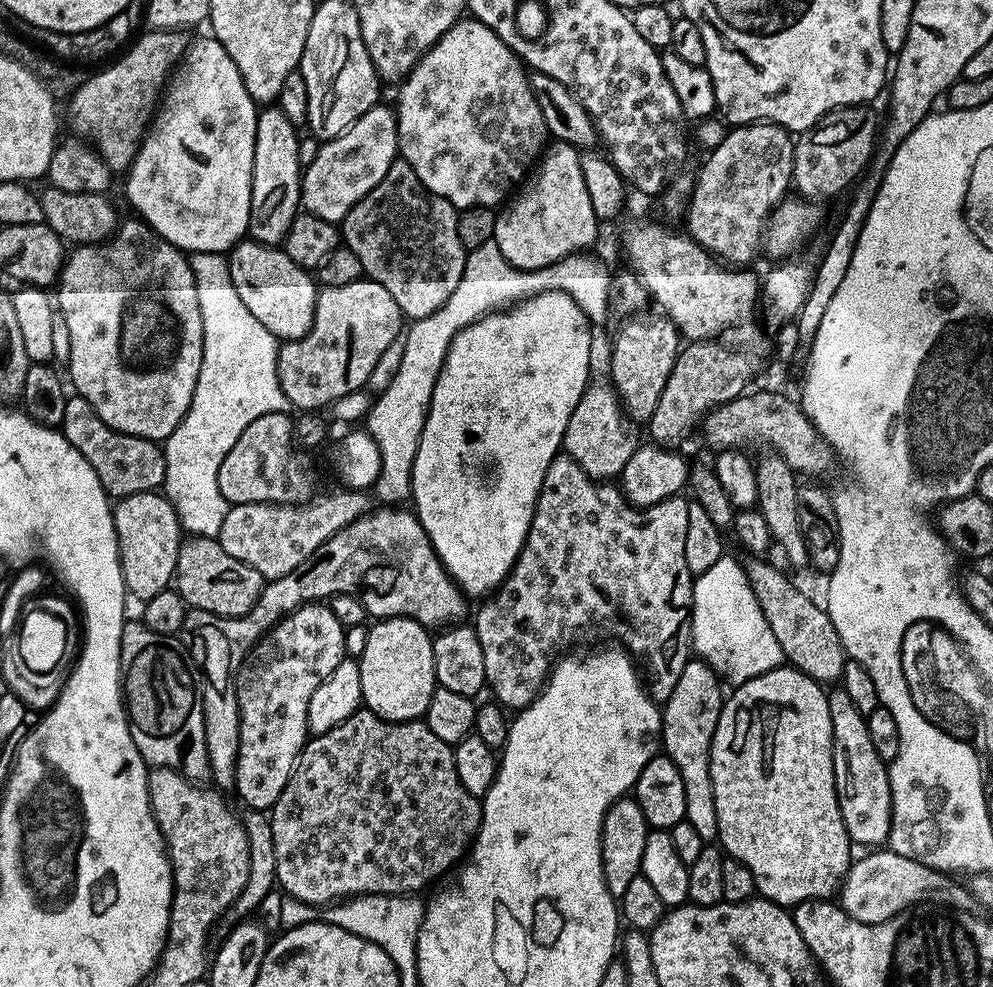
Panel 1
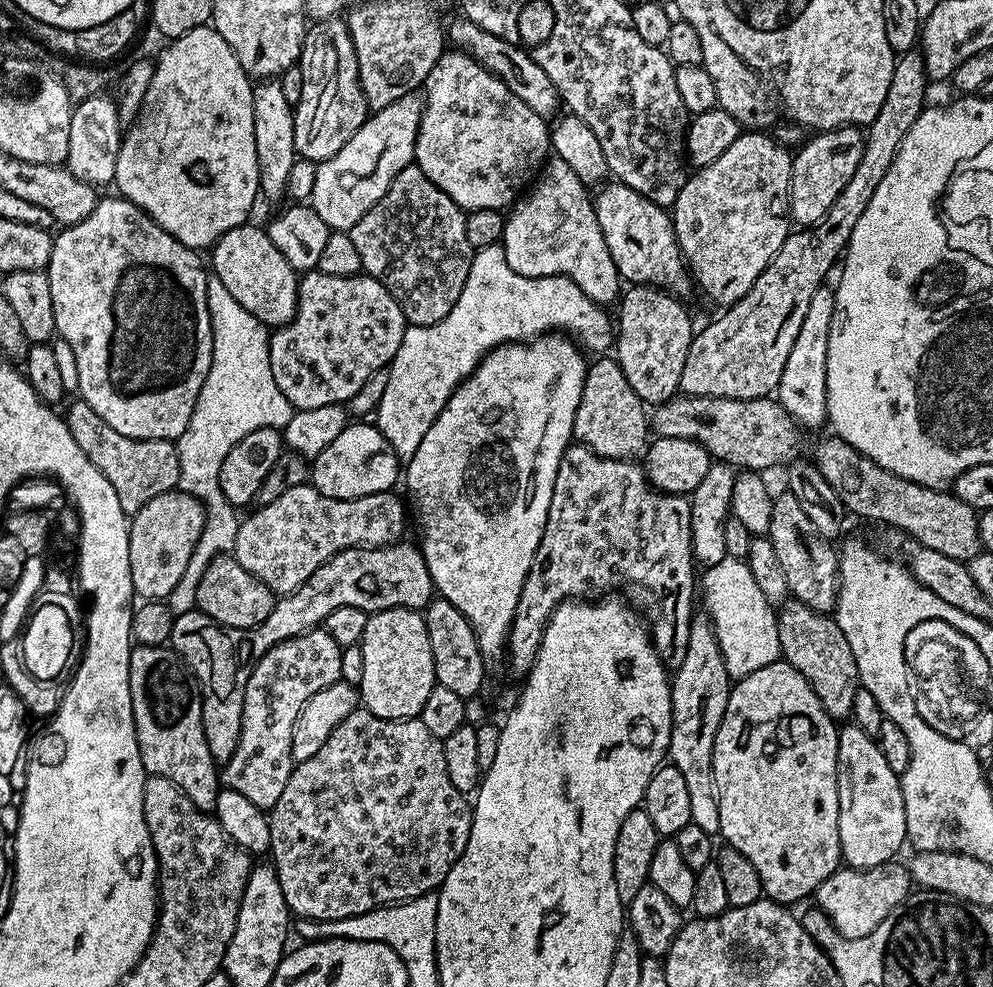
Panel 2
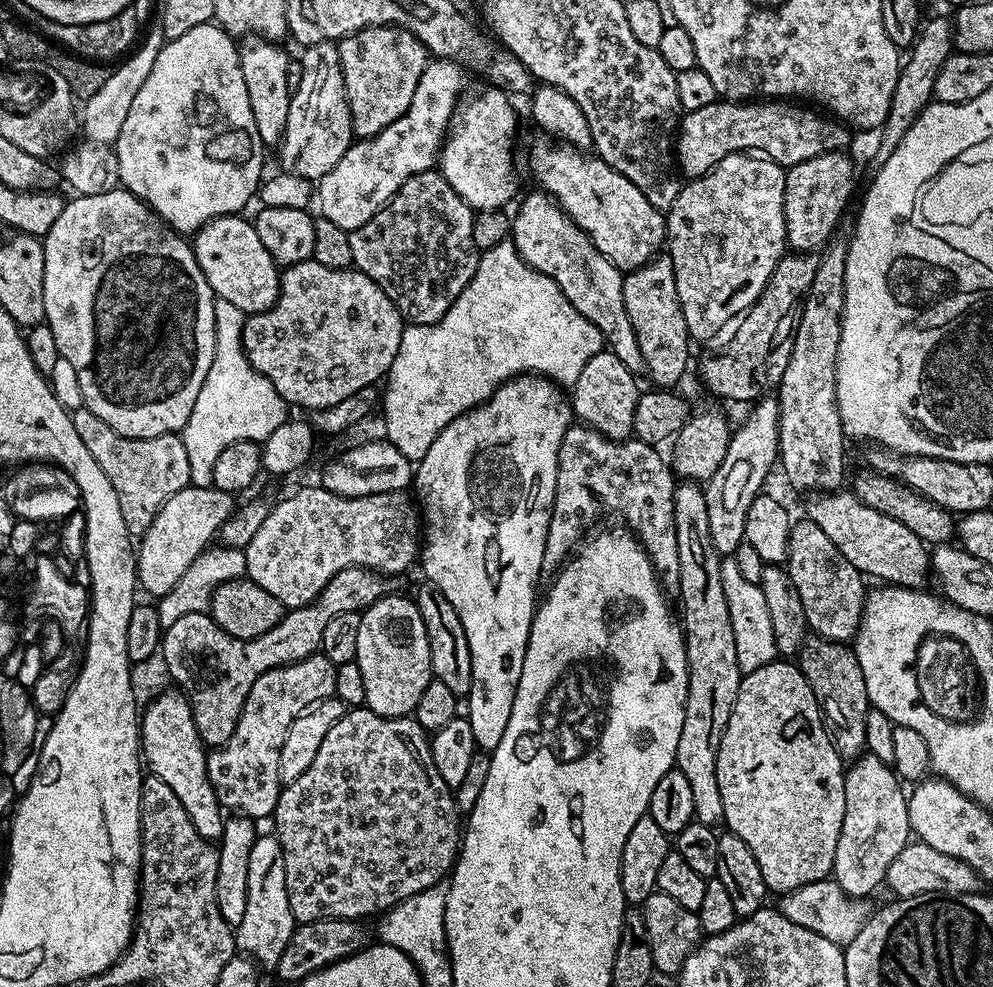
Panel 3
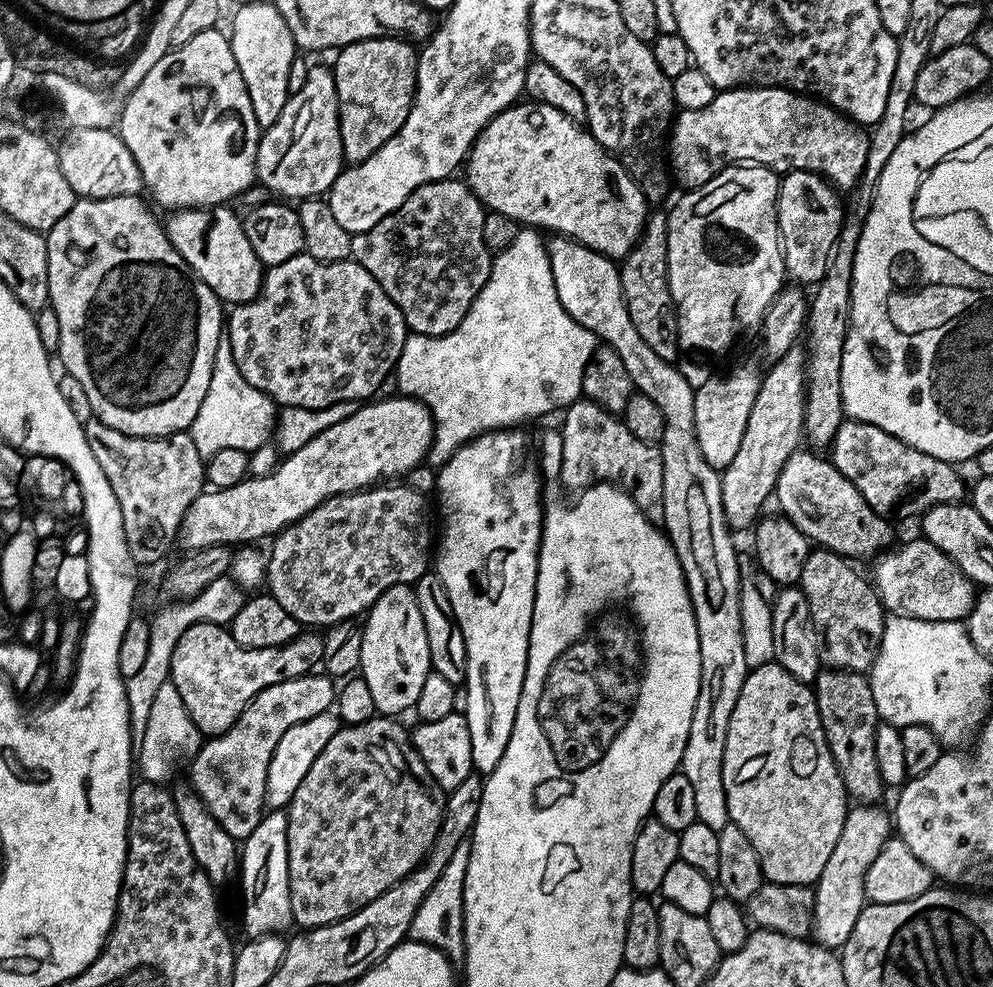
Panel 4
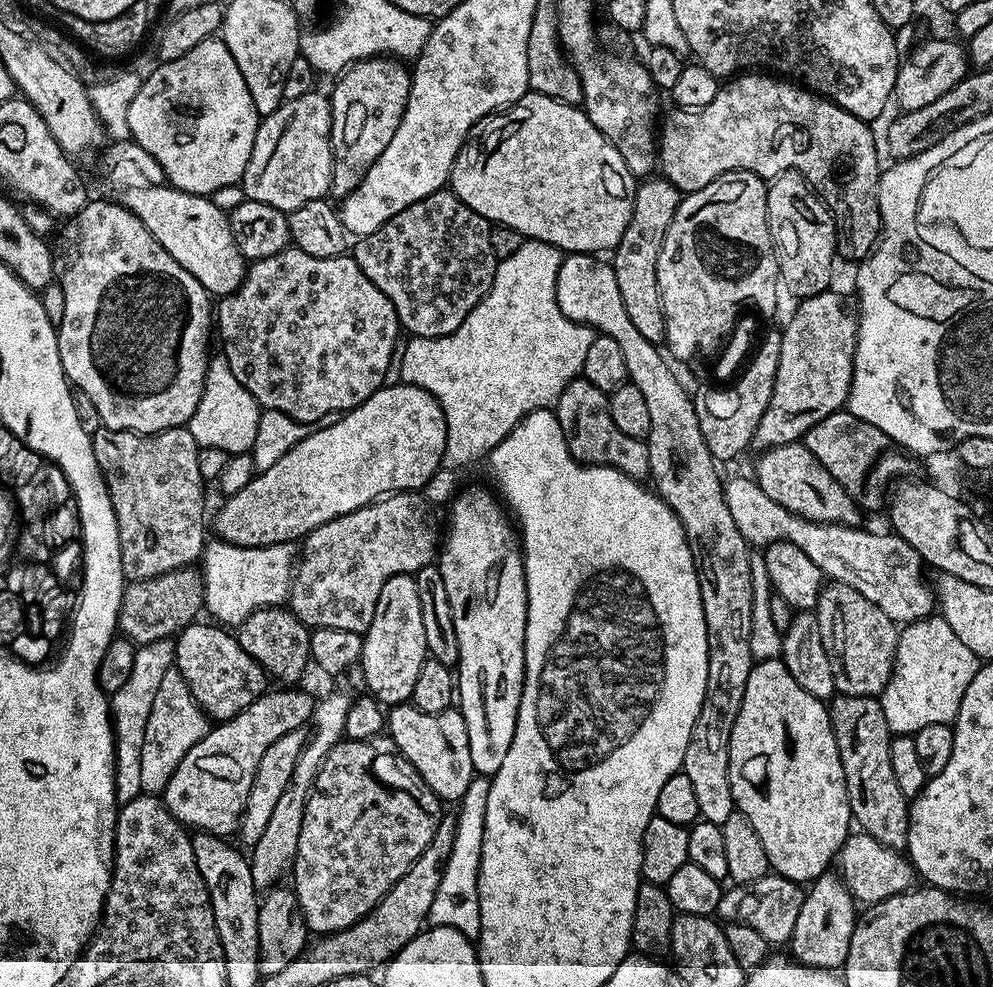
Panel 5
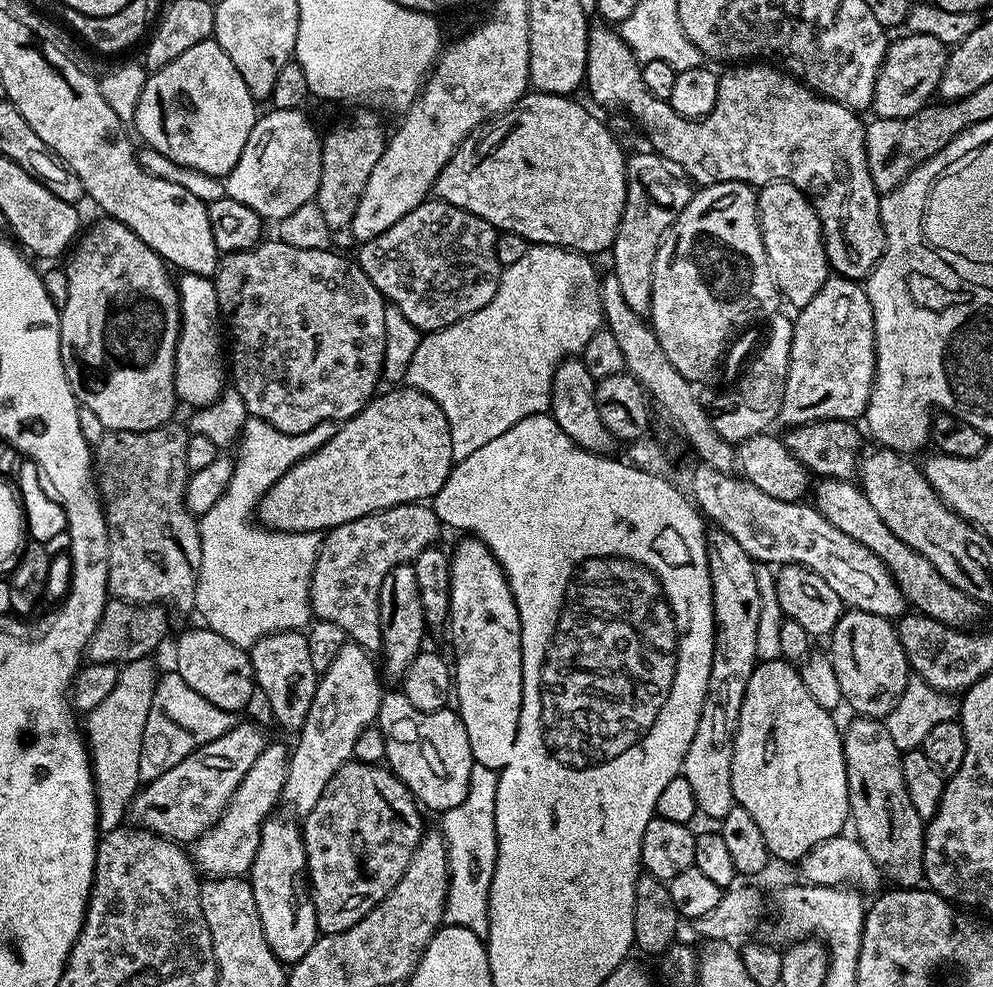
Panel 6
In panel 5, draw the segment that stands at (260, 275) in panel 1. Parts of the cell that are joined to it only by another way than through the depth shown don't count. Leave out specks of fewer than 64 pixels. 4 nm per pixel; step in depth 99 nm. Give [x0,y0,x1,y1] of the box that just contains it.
[122,186,246,297]

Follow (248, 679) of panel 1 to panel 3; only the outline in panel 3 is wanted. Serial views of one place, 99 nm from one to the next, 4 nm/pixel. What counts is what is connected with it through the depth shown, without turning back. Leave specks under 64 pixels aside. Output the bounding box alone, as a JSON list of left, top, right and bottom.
[208,654,337,822]

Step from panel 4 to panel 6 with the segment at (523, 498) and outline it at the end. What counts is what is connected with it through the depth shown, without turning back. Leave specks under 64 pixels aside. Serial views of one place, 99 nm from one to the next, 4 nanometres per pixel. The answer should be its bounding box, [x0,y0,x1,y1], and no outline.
[448,538,522,770]

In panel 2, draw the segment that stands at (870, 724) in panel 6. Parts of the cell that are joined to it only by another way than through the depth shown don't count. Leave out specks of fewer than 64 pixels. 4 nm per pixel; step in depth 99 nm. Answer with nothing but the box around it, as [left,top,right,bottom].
[776,598,862,721]

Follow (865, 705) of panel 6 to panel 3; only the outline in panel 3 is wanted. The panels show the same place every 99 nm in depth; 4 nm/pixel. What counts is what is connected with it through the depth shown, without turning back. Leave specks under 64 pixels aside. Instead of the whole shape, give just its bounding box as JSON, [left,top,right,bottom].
[786,518,866,641]

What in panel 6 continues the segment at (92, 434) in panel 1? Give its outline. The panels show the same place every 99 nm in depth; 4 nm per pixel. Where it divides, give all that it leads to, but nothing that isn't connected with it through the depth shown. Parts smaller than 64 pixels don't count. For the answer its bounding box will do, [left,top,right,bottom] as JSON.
[94,422,204,612]

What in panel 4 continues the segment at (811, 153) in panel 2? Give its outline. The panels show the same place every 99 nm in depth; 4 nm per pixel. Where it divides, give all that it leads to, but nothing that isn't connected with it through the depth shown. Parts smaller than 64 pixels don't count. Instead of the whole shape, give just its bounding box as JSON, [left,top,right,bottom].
[776,172,845,286]

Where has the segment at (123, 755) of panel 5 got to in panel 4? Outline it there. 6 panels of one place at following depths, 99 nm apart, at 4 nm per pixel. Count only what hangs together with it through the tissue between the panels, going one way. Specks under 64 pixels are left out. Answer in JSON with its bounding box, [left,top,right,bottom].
[124,575,242,741]

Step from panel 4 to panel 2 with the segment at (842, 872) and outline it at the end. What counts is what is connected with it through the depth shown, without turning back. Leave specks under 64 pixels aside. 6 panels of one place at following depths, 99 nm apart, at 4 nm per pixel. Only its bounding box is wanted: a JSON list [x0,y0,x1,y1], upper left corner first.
[836,722,909,868]

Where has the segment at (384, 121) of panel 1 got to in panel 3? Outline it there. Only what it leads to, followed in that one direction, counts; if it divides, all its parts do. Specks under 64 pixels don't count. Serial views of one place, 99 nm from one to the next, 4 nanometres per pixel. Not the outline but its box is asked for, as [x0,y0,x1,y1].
[318,59,465,233]

